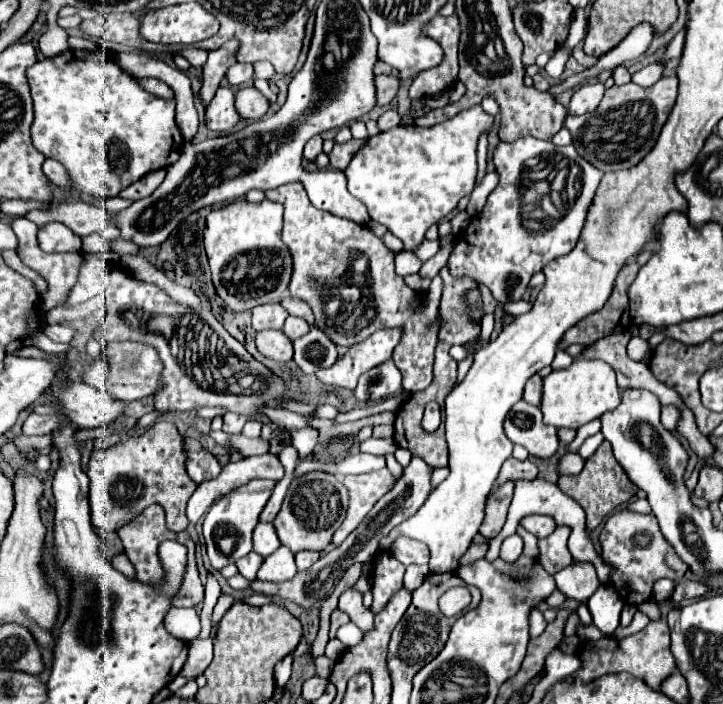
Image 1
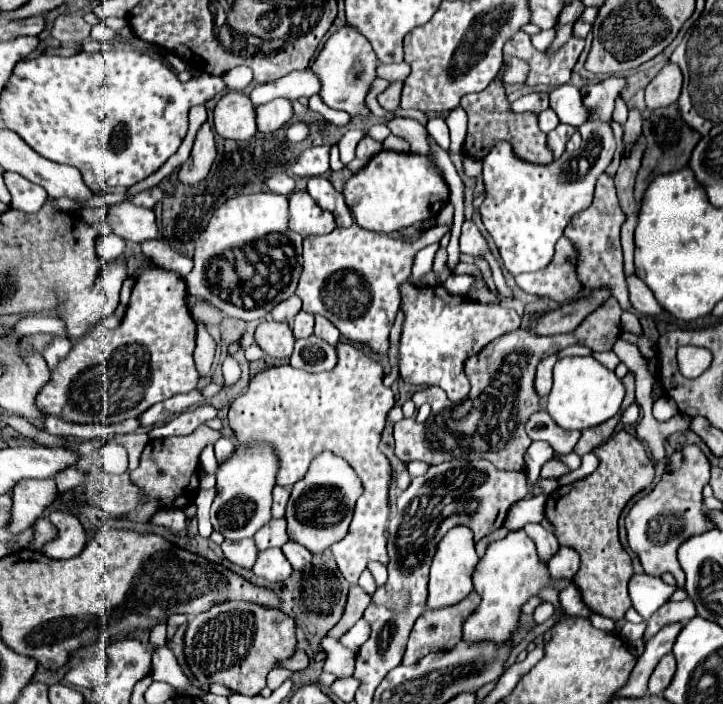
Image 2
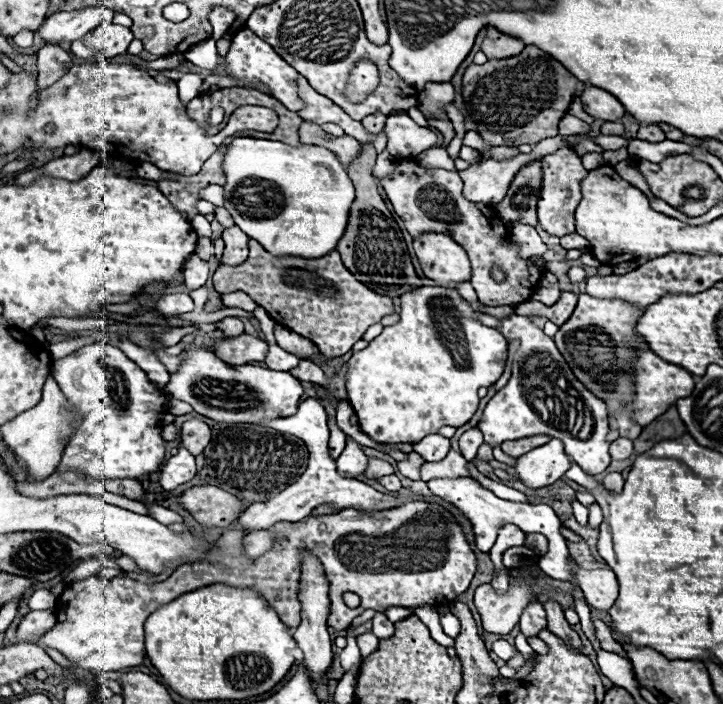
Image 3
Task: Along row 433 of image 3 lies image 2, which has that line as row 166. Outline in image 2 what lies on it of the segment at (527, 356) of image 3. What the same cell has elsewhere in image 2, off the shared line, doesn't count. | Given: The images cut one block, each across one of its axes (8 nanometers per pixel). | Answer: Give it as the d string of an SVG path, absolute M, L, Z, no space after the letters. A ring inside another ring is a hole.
M608 78L600 84L586 84L586 86L580 88L584 104L594 110L592 120L580 126L582 146L574 152L566 150L564 156L556 158L548 166L532 166L532 162L524 162L522 158L516 158L516 154L512 154L512 146L508 146L508 142L498 142L490 150L490 154L484 156L482 178L484 178L486 194L484 194L482 206L480 206L480 216L482 216L482 220L500 220L500 232L492 230L490 234L494 238L496 246L502 250L500 256L502 256L504 266L510 274L518 276L522 272L536 272L536 270L542 270L544 266L548 266L548 262L554 256L554 244L564 234L564 228L568 226L568 222L572 222L572 218L580 210L586 210L592 204L596 180L608 168L608 164L612 162L614 152L618 148L616 140L612 136L612 130L608 126L608 120L612 118L614 98L622 92L624 84L626 84L624 78Z

